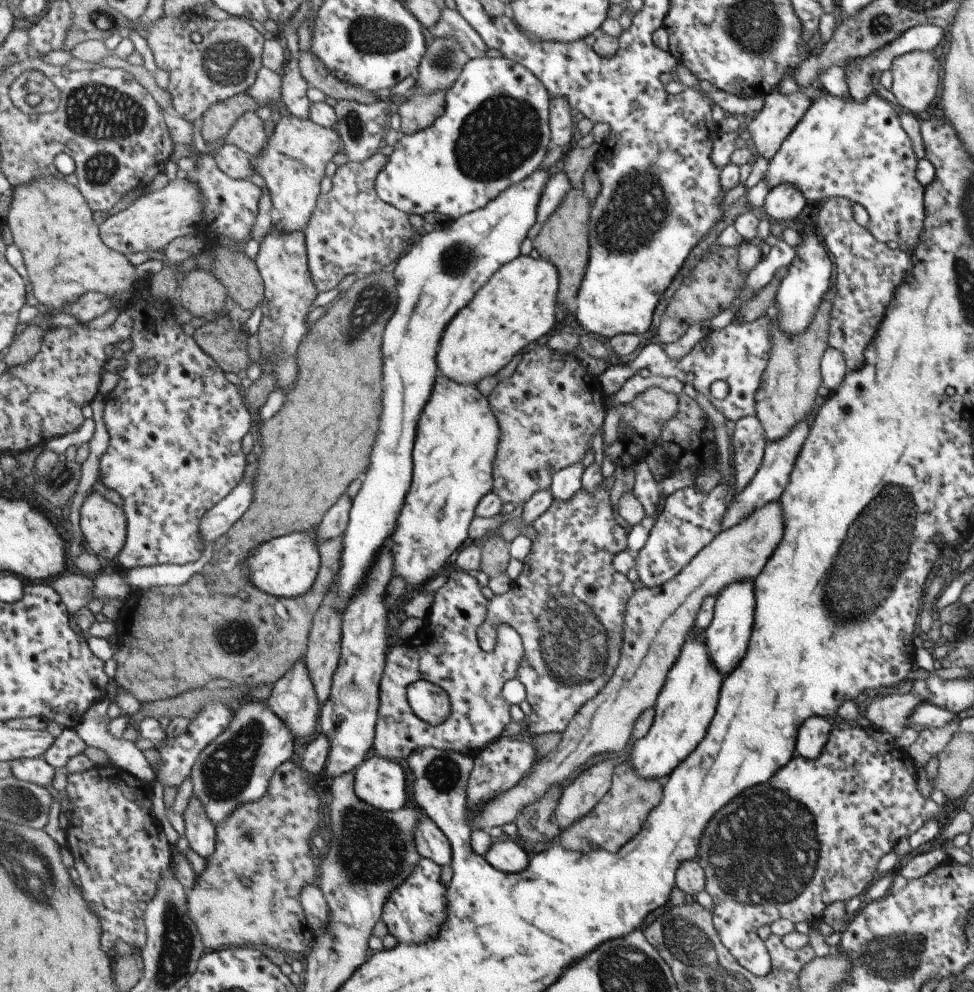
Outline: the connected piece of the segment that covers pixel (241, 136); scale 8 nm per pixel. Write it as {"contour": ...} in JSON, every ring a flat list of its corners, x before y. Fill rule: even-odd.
{"contour":[[257,112,243,115,226,136,226,143,242,148,252,157,258,156,268,142,264,116,266,114]]}

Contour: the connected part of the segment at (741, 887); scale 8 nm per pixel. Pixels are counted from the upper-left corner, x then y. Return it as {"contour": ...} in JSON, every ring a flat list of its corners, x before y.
{"contour":[[842,721,833,722,827,740,814,759,806,759,795,755,783,768,775,772,775,776,769,778,765,784,757,784,747,788,745,792,739,792,731,802,727,802,723,808,719,808,713,816,711,822,705,826,703,836,697,846,697,858,699,866,705,874,704,890,709,894,713,904,712,925,720,938,721,944,731,953,731,956,746,971,755,976,765,976,770,969,770,956,765,948,764,942,757,935,757,928,767,924,769,926,777,919,789,919,792,923,806,922,808,925,822,920,822,912,826,906,834,902,844,903,855,896,862,896,869,889,869,882,873,880,876,866,879,859,892,850,899,838,908,838,932,815,937,816,939,809,931,799,922,798,917,791,916,766,912,763,911,757,905,749,902,749,896,742,881,743,873,742,863,728,851,727]]}

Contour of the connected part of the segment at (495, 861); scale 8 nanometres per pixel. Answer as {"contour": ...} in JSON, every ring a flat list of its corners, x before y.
{"contour":[[502,837,495,839,491,850,486,854,496,869,512,875,523,872,529,866,529,854,517,839]]}

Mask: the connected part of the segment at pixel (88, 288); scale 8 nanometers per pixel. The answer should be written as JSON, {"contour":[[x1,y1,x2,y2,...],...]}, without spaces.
{"contour":[[49,175,35,179,31,184,17,186,10,195,10,209,5,223,10,228,13,243,22,252,35,298,48,306,50,312,61,312,86,292,99,291,119,299,135,288,134,285,139,281,135,266,123,253,109,248,103,242,100,225,95,222,93,209,80,188,61,177]]}

